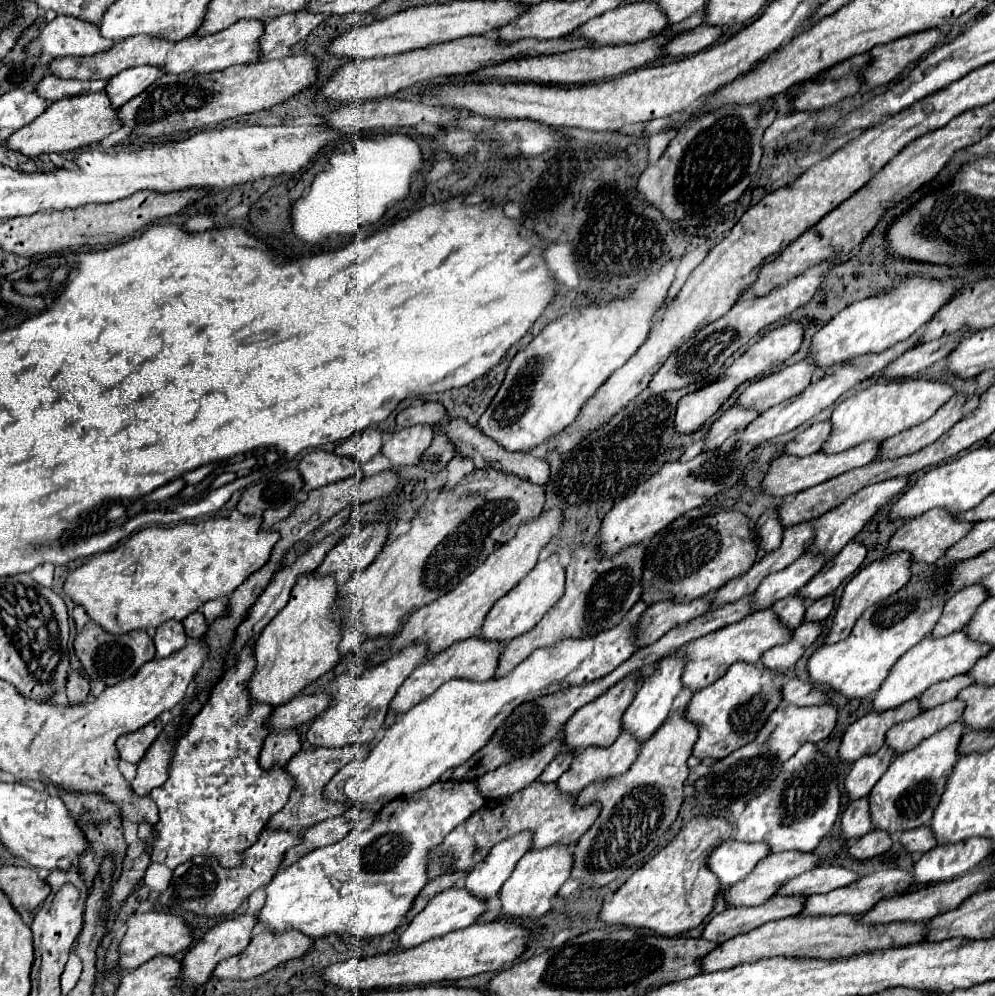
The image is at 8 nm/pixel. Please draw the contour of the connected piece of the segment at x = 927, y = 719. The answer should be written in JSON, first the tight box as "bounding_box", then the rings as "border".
{"bounding_box":[885,698,965,754],"border":[[[955,698],[955,700],[945,702],[933,710],[921,712],[913,720],[899,722],[887,732],[885,746],[891,748],[895,754],[903,754],[909,748],[915,748],[925,738],[939,732],[941,728],[947,728],[949,724],[957,722],[961,718],[963,710],[965,710],[965,704]]]}

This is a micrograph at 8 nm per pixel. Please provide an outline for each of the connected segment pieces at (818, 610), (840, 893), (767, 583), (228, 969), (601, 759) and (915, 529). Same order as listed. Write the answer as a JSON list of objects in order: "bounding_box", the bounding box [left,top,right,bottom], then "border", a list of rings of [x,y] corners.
[{"bounding_box":[803,596,833,622],"border":[[[833,596],[819,598],[807,608],[803,622],[823,622],[831,614],[831,610],[833,610]]]},{"bounding_box":[799,870,911,916],"border":[[[883,870],[883,872],[875,872],[871,876],[863,876],[857,882],[837,888],[829,894],[821,894],[821,896],[809,896],[803,904],[803,910],[799,912],[801,916],[837,916],[837,914],[863,914],[869,908],[873,908],[879,900],[883,898],[891,898],[897,892],[903,892],[905,888],[911,886],[911,874],[903,872],[903,870]]]},{"bounding_box":[751,556,825,612],"border":[[[801,556],[799,560],[795,560],[791,566],[787,566],[781,572],[775,572],[771,576],[767,576],[759,588],[753,592],[751,596],[751,606],[755,612],[767,610],[771,608],[777,600],[781,600],[783,596],[795,594],[803,584],[807,584],[807,580],[811,580],[821,568],[825,566],[825,560],[819,556]]]},{"bounding_box":[213,930,313,980],"border":[[[265,930],[265,932],[261,932],[261,934],[255,934],[253,940],[249,942],[249,946],[247,946],[241,954],[223,960],[223,962],[215,968],[213,976],[215,976],[217,980],[225,980],[225,978],[229,978],[229,980],[249,980],[249,978],[261,976],[261,974],[269,972],[271,968],[279,966],[281,962],[287,962],[287,960],[293,960],[293,958],[303,956],[303,954],[307,952],[307,948],[309,948],[311,942],[313,942],[311,938],[307,940],[307,936],[303,936],[303,934],[299,934],[299,932],[293,932],[293,930],[291,930],[291,932],[285,932],[285,934],[273,934],[273,932]]]},{"bounding_box":[555,732,639,796],"border":[[[623,732],[609,748],[587,748],[579,752],[573,758],[569,770],[555,784],[559,792],[575,796],[585,786],[597,780],[623,776],[627,768],[635,762],[637,754],[639,742],[629,732]]]},{"bounding_box":[887,510,973,564],"border":[[[929,510],[921,518],[913,518],[913,520],[905,522],[891,536],[889,546],[887,546],[887,554],[907,552],[907,554],[911,554],[913,564],[935,564],[947,552],[947,548],[953,546],[957,540],[961,540],[971,528],[973,528],[971,522],[957,522],[955,516],[945,510]]]}]

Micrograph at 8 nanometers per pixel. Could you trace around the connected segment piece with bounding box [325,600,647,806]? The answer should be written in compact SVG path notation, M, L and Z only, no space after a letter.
M639 600L631 608L629 618L625 618L617 628L611 628L611 632L603 632L585 640L563 640L553 648L535 650L515 670L499 680L449 680L407 714L399 716L395 724L385 730L383 740L369 750L367 758L353 760L343 766L329 780L329 784L325 784L325 798L347 806L375 804L381 800L413 796L415 792L435 784L445 770L461 766L477 750L481 750L511 714L511 710L525 700L555 692L565 686L597 680L623 664L637 650L633 626L645 608L647 604Z

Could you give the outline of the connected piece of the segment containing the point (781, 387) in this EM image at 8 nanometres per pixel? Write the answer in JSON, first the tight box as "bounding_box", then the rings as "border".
{"bounding_box":[735,360,815,414],"border":[[[801,360],[773,372],[773,376],[763,376],[743,390],[743,394],[735,400],[735,406],[757,410],[761,414],[767,408],[803,392],[803,388],[811,382],[813,368],[815,364],[811,364],[811,360]]]}

